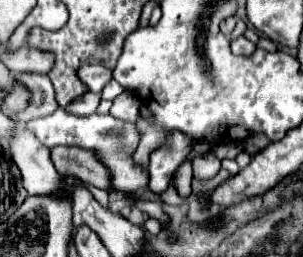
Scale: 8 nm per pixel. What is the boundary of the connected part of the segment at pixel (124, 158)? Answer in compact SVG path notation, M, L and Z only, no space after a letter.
M58 108L54 114L46 118L38 118L26 124L28 130L36 134L36 138L52 148L56 144L70 144L70 146L80 146L80 148L90 148L96 150L96 154L102 158L102 162L112 170L112 186L118 192L138 192L140 188L148 186L148 172L140 166L134 166L132 162L132 152L138 144L138 130L132 122L122 122L116 118L110 118L110 114L92 114L88 118L80 118L74 114L68 114L66 110Z

